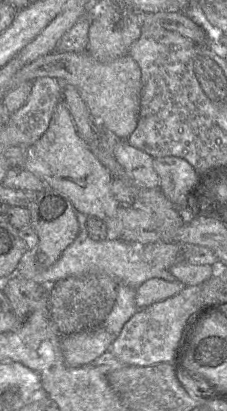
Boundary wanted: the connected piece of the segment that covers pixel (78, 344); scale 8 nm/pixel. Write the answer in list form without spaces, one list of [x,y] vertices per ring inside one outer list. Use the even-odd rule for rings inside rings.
[[[102,326],[92,331],[62,336],[61,350],[65,364],[71,368],[91,364],[109,350],[115,338]]]

